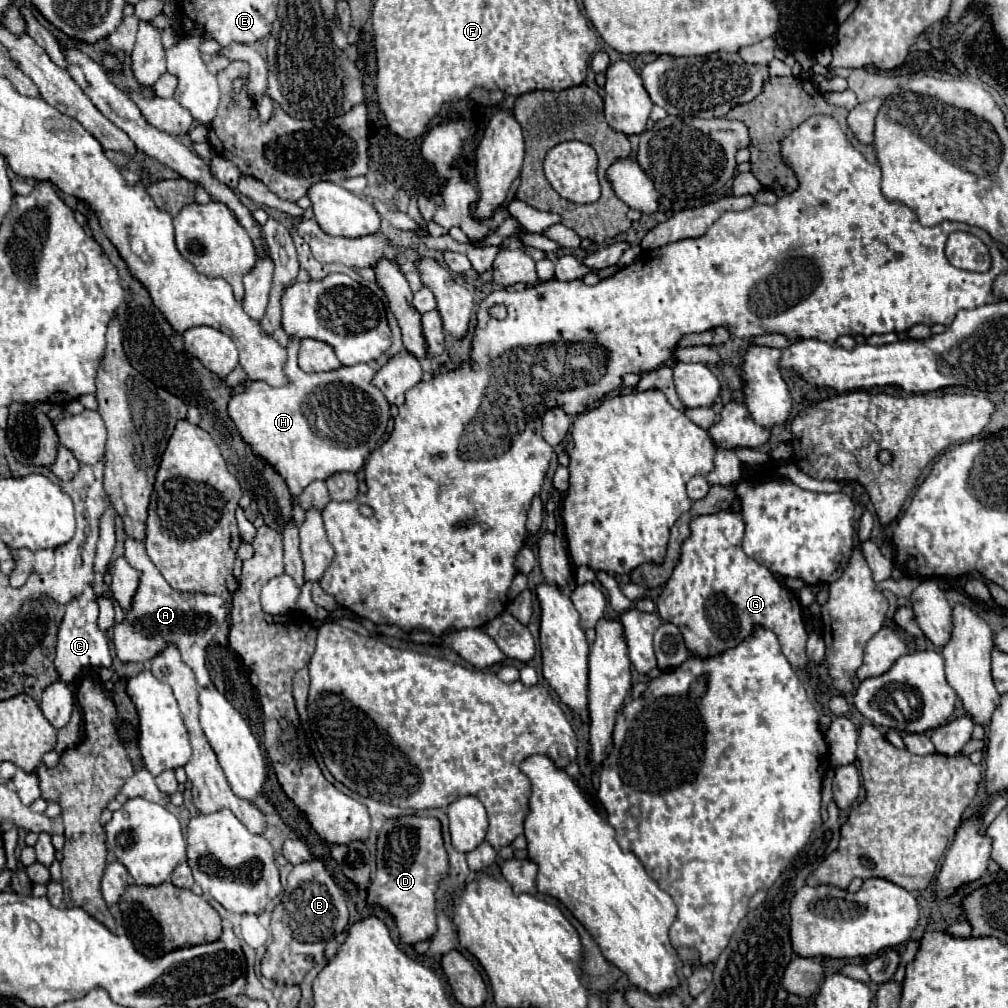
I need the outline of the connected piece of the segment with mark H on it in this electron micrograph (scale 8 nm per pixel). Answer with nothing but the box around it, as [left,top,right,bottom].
[229,338,391,496]

